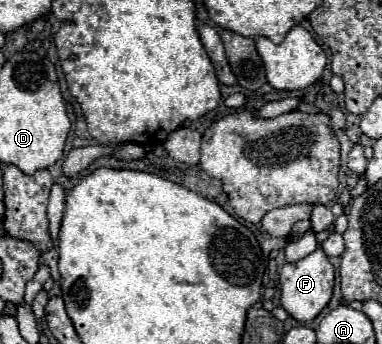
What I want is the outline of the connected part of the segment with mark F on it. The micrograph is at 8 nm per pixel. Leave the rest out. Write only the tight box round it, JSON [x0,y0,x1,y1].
[279,247,335,323]

